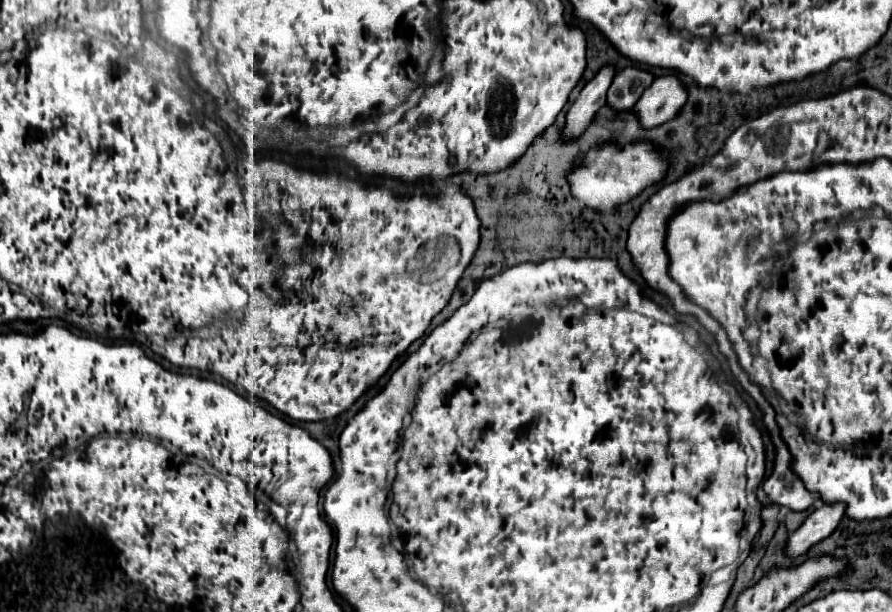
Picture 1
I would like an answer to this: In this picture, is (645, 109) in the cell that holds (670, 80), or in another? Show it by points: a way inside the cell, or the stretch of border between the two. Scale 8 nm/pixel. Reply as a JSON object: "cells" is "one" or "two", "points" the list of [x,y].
{"cells":"one","points":[[660,96]]}

